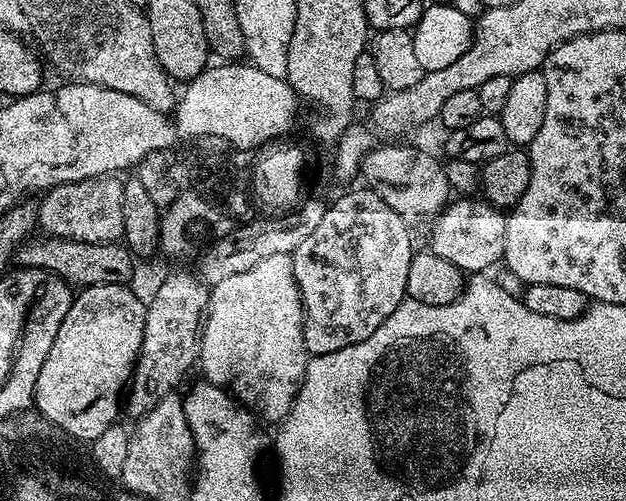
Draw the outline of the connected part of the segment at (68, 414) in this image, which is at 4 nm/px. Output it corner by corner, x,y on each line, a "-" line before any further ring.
90,285
81,288
73,296
72,306
58,327
54,347
38,371
36,384
35,408
40,408
39,415
80,443
90,443
106,431
106,427
117,424
116,412
122,409
122,394
129,384
132,370
138,358
146,331
148,311
145,302
140,302
136,293
131,293
128,285

